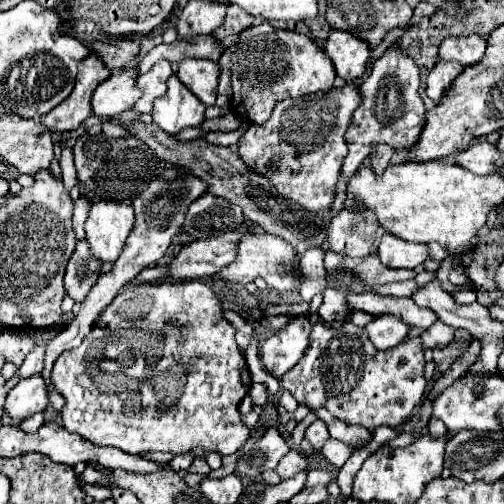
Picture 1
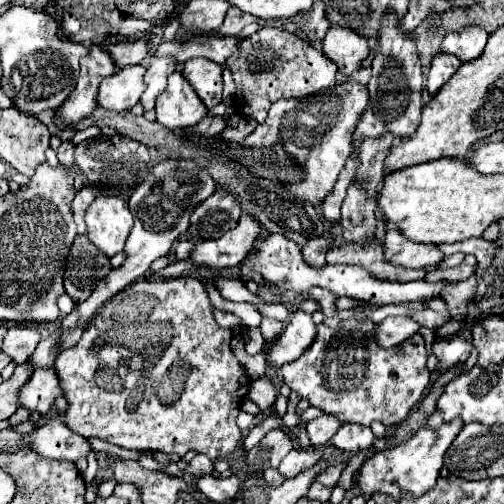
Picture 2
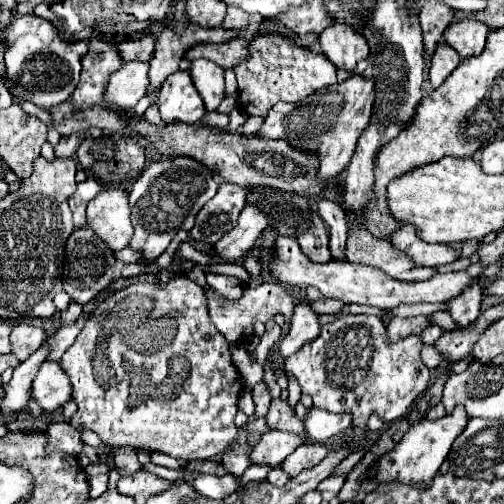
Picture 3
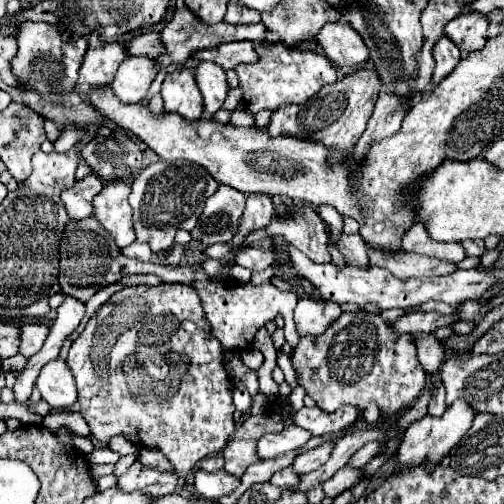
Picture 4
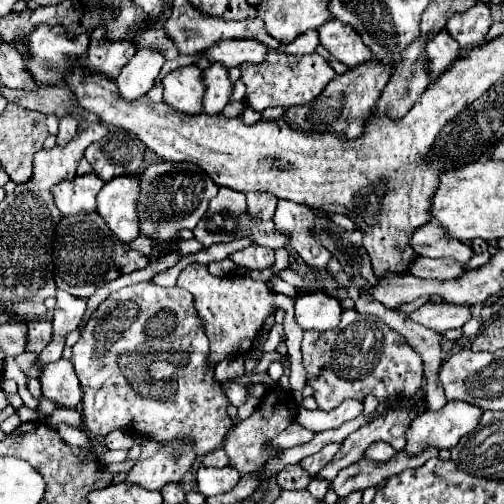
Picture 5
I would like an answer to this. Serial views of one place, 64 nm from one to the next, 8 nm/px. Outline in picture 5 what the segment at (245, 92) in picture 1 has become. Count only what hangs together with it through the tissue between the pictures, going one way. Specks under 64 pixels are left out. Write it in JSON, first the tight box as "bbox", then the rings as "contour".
{"bbox":[240,50,336,112],"contour":[[[268,50],[266,58],[262,64],[244,64],[240,80],[246,84],[246,104],[260,112],[270,106],[296,106],[296,104],[308,104],[314,100],[324,86],[336,78],[336,72],[332,70],[330,62],[322,58],[320,54],[304,54],[304,56],[294,56],[278,50]]]}

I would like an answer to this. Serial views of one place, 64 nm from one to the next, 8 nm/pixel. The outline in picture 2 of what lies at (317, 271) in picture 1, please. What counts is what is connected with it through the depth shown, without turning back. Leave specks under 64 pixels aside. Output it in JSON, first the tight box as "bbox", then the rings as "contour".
{"bbox":[302,238,330,268],"contour":[[[312,238],[308,240],[308,244],[302,248],[302,256],[304,256],[304,262],[312,268],[322,268],[326,264],[324,256],[330,248],[330,242],[326,238]]]}

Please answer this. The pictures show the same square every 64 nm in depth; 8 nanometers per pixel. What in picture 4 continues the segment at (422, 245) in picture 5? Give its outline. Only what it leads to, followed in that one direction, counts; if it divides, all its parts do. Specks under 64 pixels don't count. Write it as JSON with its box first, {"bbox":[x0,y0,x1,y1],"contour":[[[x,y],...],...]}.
{"bbox":[402,224,466,262],"contour":[[[414,224],[404,236],[402,236],[402,248],[406,252],[422,254],[428,258],[438,258],[438,260],[448,260],[448,262],[460,262],[466,258],[464,248],[456,242],[436,242],[428,236],[426,228],[422,224]]]}

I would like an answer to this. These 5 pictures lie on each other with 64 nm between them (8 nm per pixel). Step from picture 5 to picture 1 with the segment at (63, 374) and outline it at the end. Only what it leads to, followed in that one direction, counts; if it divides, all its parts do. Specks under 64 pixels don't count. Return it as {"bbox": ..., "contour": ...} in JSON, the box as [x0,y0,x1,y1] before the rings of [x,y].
{"bbox":[4,374,48,420],"contour":[[[40,374],[20,380],[6,396],[4,412],[14,420],[24,420],[36,412],[42,412],[48,406],[48,390]]]}

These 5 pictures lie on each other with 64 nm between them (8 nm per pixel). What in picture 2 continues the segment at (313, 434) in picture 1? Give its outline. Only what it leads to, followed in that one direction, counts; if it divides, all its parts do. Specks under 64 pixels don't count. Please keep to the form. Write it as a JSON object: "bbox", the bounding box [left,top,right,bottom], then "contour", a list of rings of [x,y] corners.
{"bbox":[306,414,342,448],"contour":[[[324,414],[324,416],[320,416],[320,418],[310,420],[310,422],[306,424],[306,432],[308,432],[308,436],[310,436],[312,446],[314,446],[314,448],[322,448],[322,446],[328,444],[328,440],[334,436],[336,428],[340,428],[340,426],[342,426],[340,420],[336,420],[334,416]]]}

